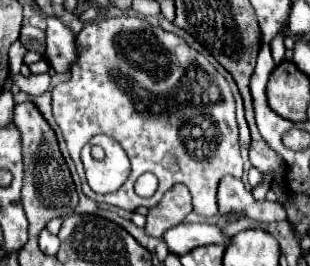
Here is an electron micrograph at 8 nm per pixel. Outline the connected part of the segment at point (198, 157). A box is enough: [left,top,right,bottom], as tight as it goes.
[52,16,244,216]

